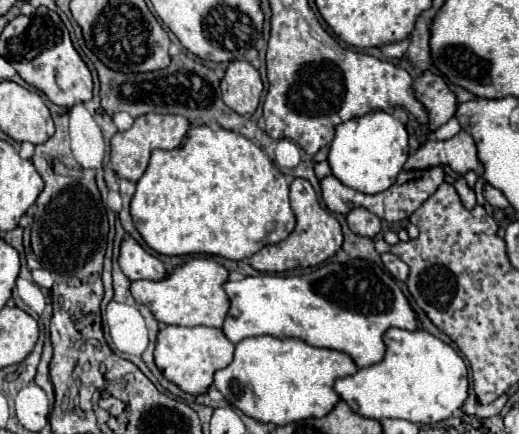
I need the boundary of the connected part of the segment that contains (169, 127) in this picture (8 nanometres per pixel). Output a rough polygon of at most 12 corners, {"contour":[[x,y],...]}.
{"contour":[[138,116],[110,140],[116,176],[136,182],[154,148],[174,150],[190,124]]}

